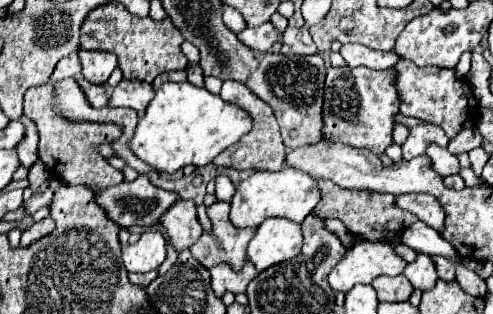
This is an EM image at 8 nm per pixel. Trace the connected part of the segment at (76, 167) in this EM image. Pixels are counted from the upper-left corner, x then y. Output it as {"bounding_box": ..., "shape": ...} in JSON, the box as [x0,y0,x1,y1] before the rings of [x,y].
{"bounding_box":[23,84,123,188],"shape":[[[41,84],[33,86],[25,92],[23,100],[23,114],[35,122],[39,130],[39,158],[45,162],[51,174],[67,180],[69,186],[75,184],[87,184],[93,188],[109,188],[123,182],[123,174],[109,166],[109,162],[97,152],[97,146],[101,142],[113,142],[121,136],[121,130],[115,124],[93,124],[93,122],[69,122],[65,118],[59,118],[53,112],[51,106],[53,100],[53,86]]]}

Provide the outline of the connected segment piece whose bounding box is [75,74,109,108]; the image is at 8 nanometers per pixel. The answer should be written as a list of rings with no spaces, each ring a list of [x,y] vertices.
[[[79,74],[79,78],[75,78],[75,80],[79,82],[79,86],[81,86],[81,90],[83,90],[85,98],[87,98],[87,102],[91,102],[91,106],[93,106],[93,108],[103,108],[103,106],[107,106],[109,96],[107,96],[105,86],[91,84],[91,82],[87,82],[81,74]]]

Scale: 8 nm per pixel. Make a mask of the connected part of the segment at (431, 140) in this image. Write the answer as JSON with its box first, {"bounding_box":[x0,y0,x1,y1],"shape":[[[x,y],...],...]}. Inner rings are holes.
{"bounding_box":[403,124,449,160],"shape":[[[419,124],[419,126],[409,128],[409,138],[403,144],[403,160],[409,160],[409,156],[425,154],[425,148],[429,144],[437,144],[441,148],[447,148],[449,138],[435,124]]]}

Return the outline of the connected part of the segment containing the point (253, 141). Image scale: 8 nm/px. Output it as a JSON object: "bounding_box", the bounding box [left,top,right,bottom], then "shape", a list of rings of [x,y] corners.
{"bounding_box":[211,80,285,172],"shape":[[[227,80],[223,82],[221,94],[219,94],[225,102],[231,102],[235,106],[239,106],[241,110],[245,110],[251,118],[253,118],[253,128],[251,132],[247,132],[247,136],[239,138],[239,142],[235,142],[235,146],[229,146],[223,154],[219,154],[219,158],[215,158],[215,162],[211,162],[217,168],[235,168],[235,170],[273,170],[279,172],[285,164],[285,146],[279,134],[279,124],[273,116],[271,106],[267,106],[265,102],[261,102],[255,94],[251,94],[251,90],[235,80]]]}

